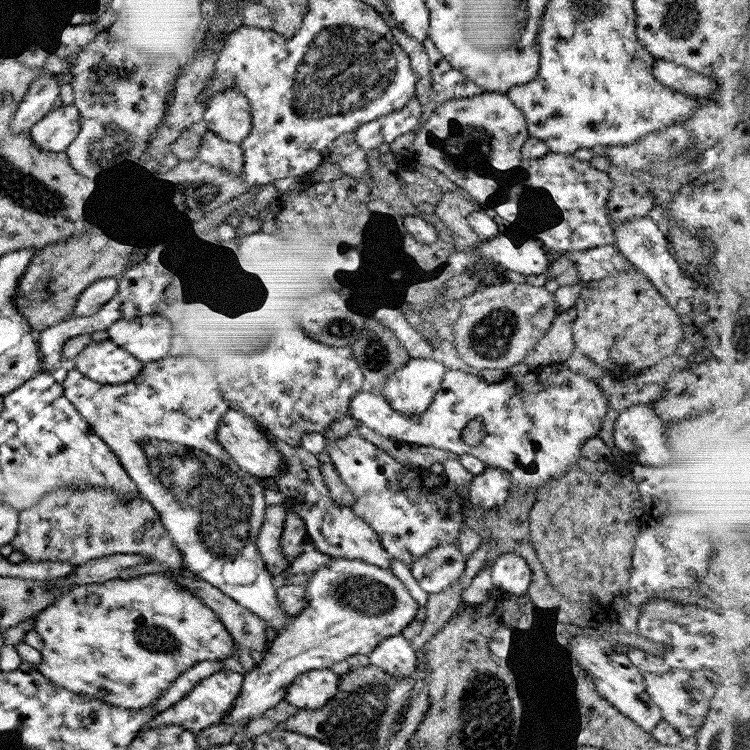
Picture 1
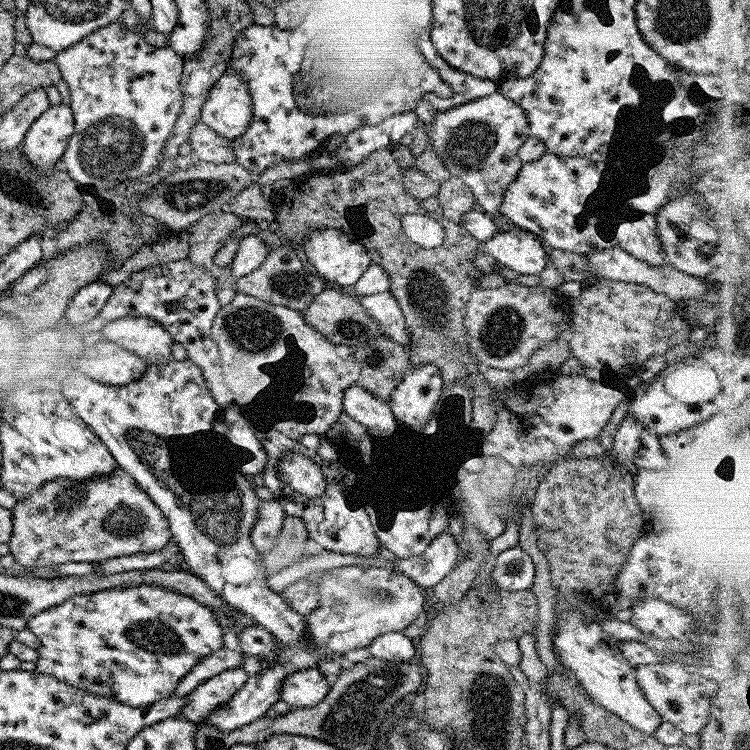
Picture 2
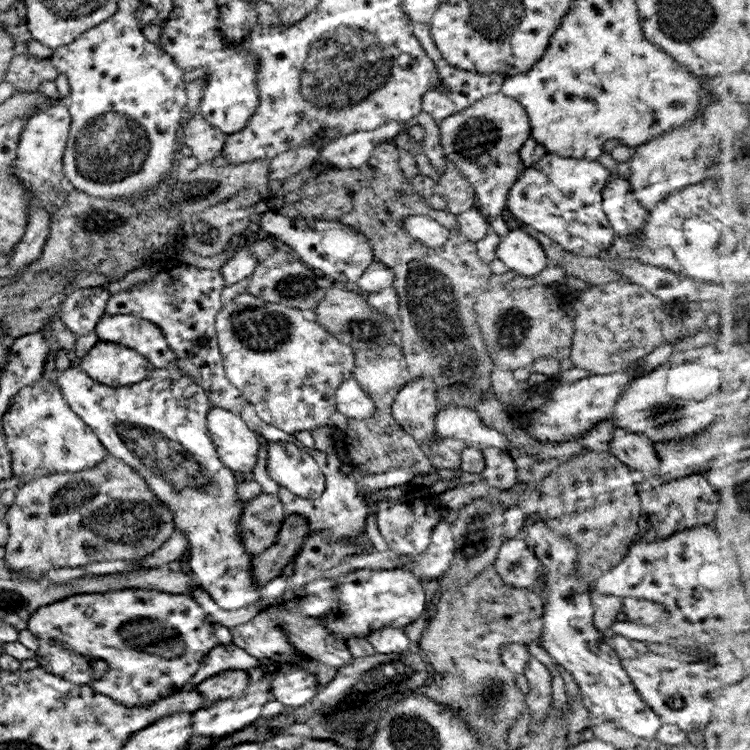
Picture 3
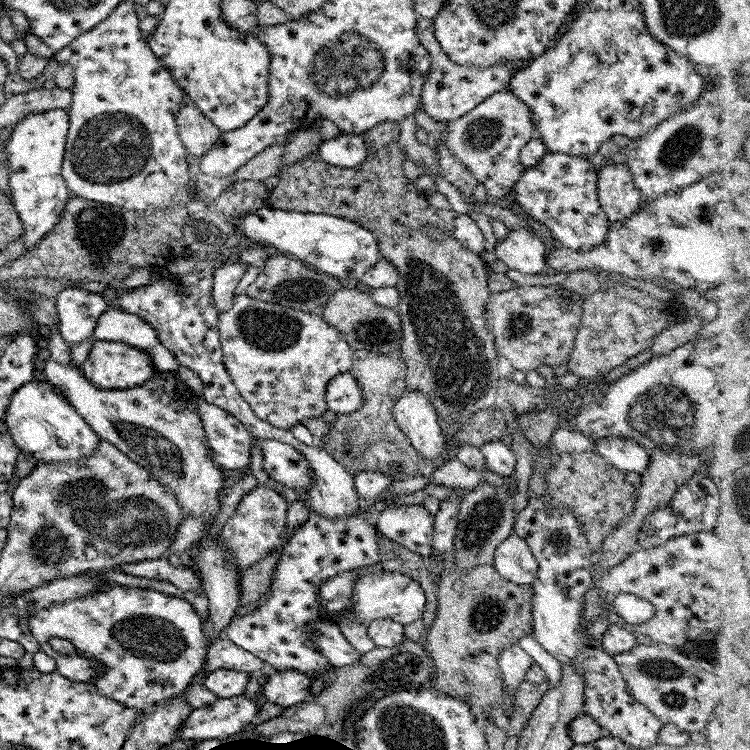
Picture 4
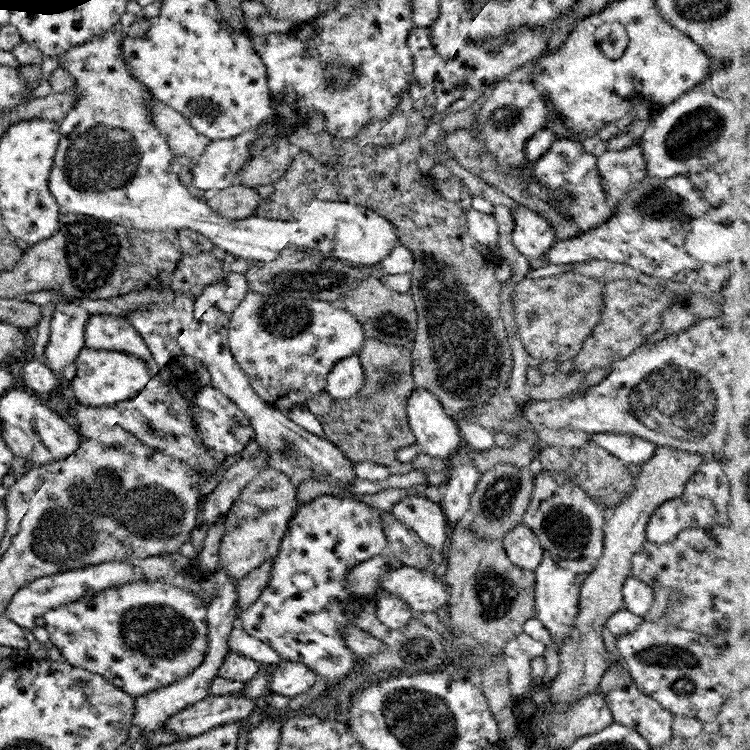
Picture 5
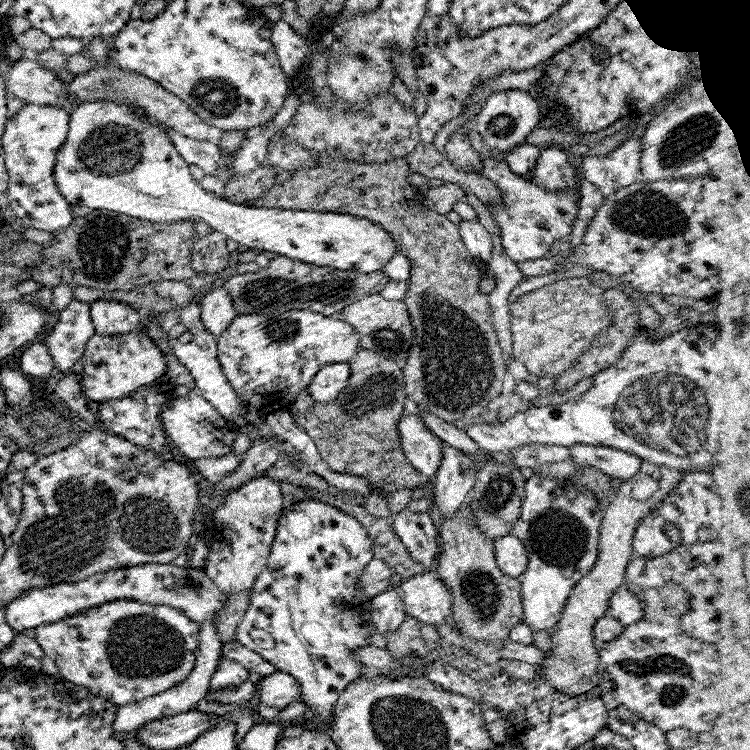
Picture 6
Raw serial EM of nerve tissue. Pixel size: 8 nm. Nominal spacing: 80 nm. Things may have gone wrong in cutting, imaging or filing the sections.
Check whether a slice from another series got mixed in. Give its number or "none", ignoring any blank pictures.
none

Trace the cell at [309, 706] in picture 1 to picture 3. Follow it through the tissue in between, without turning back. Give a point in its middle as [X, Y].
[290, 687]

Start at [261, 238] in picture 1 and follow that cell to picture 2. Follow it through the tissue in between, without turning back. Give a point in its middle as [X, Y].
[251, 252]

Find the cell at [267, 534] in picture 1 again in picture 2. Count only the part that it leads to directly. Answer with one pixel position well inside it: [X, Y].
[270, 517]

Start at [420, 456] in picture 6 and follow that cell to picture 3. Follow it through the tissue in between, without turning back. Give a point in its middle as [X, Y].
[415, 407]

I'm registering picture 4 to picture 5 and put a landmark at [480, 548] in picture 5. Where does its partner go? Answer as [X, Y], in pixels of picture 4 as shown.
[470, 559]

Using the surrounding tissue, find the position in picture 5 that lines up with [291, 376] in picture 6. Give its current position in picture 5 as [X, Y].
[301, 365]

